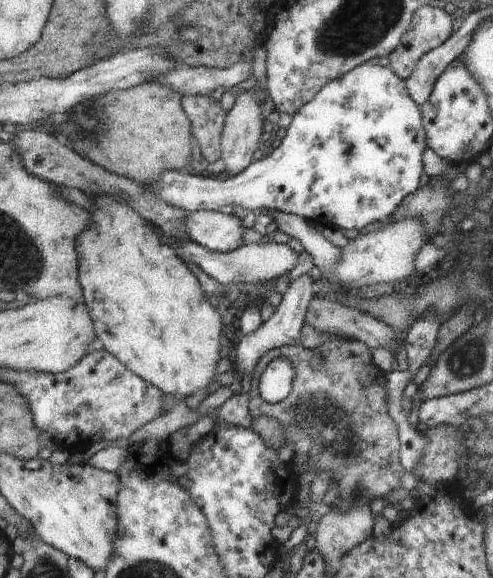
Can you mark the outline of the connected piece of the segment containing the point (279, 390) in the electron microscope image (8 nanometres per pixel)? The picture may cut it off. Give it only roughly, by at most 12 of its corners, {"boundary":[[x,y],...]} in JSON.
{"boundary":[[274,358],[259,379],[260,395],[271,404],[293,389],[294,366]]}

